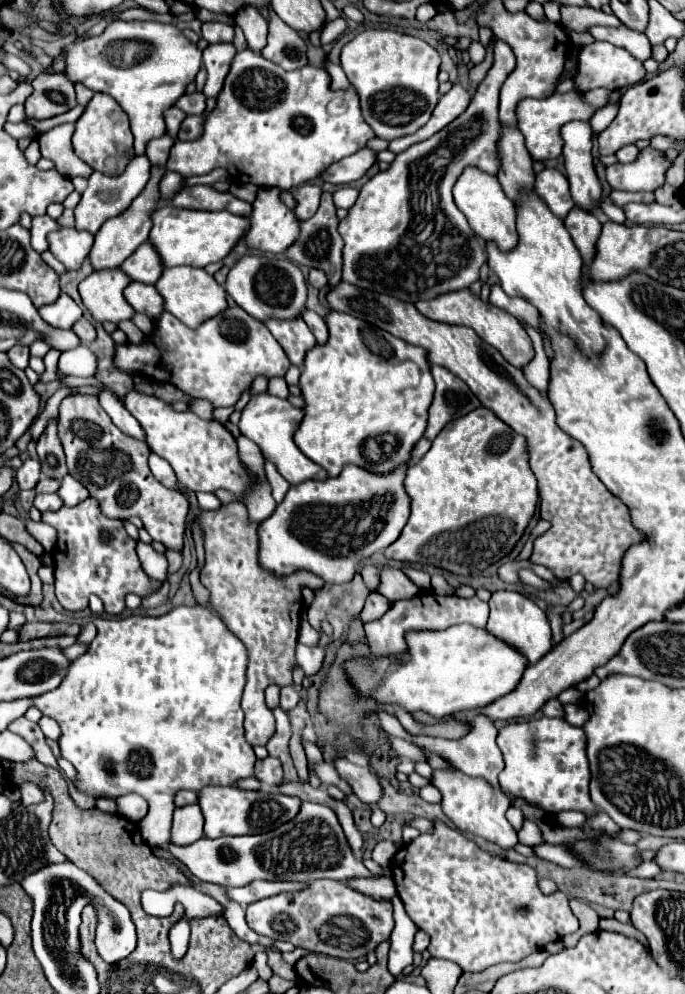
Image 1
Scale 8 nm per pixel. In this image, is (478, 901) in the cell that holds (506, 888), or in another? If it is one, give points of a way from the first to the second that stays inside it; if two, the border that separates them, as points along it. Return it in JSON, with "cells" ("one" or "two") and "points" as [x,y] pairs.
{"cells":"one","points":[[491,892]]}

